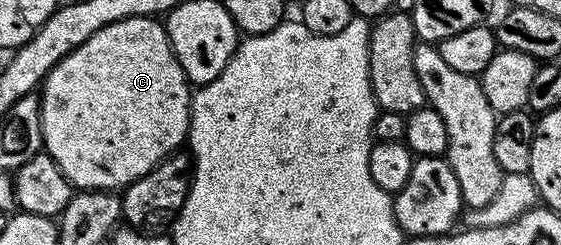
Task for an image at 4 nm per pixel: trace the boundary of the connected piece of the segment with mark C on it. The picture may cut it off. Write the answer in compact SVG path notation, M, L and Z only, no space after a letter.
M130 17L118 21L97 31L97 35L81 43L81 47L48 71L41 85L44 150L76 190L122 191L156 169L186 142L192 92L181 63L171 50L166 28L156 18Z

